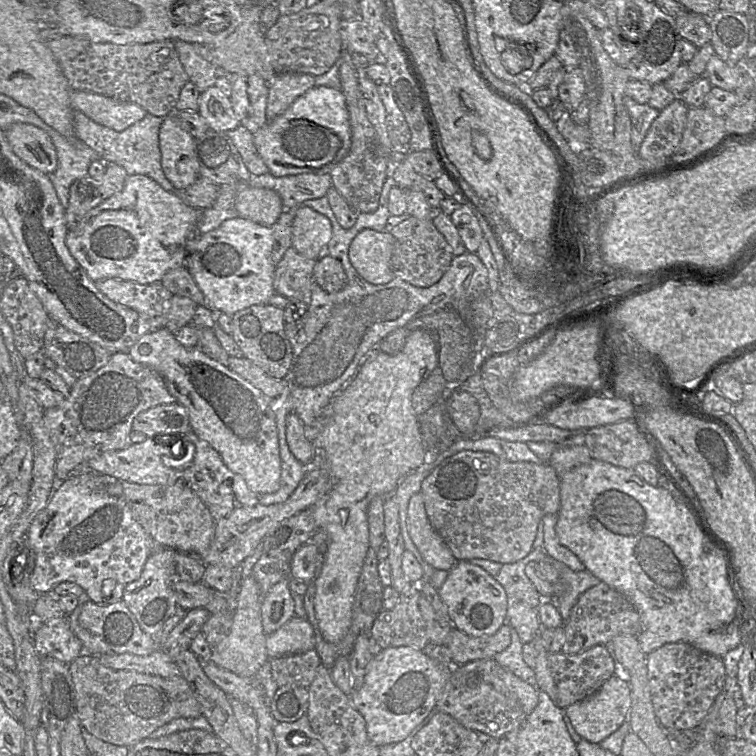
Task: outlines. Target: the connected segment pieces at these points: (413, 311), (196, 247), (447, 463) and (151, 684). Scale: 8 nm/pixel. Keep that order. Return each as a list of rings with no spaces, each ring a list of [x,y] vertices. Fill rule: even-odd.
[[[387,176],[382,187],[379,205],[376,211],[373,213],[358,213],[357,220],[354,226],[350,229],[344,229],[339,225],[333,211],[331,210],[327,196],[313,200],[306,200],[302,203],[302,205],[300,205],[309,207],[323,214],[330,220],[332,226],[332,237],[326,247],[325,254],[330,255],[341,262],[347,276],[347,283],[341,291],[329,294],[314,282],[311,286],[312,295],[310,307],[307,313],[299,319],[299,321],[297,321],[296,326],[293,328],[291,333],[287,334],[287,338],[292,346],[293,358],[290,369],[284,378],[285,389],[280,396],[268,399],[269,407],[276,416],[276,427],[281,460],[280,488],[275,493],[259,496],[260,503],[264,506],[285,502],[298,487],[308,469],[308,467],[301,464],[295,458],[289,449],[286,434],[286,418],[288,414],[294,412],[300,417],[305,428],[308,430],[311,440],[311,437],[317,434],[325,424],[327,408],[330,406],[334,397],[355,379],[355,371],[359,366],[362,366],[365,356],[372,351],[373,348],[376,348],[384,337],[398,328],[405,327],[415,317],[430,315],[443,309],[456,310],[464,321],[466,307],[489,289],[487,268],[476,253],[467,251],[460,256],[454,256],[449,268],[443,274],[442,278],[434,285],[426,288],[414,286],[397,277],[387,284],[374,285],[366,282],[358,274],[349,260],[348,250],[350,244],[356,235],[365,229],[385,232],[387,220],[391,215],[388,209],[389,192],[395,185],[396,182],[393,177]]]
[[[236,217],[200,235],[188,245],[185,266],[213,312],[233,316],[252,305],[263,305],[275,293],[275,267],[271,260],[273,228]]]
[[[465,450],[448,457],[424,479],[420,492],[431,525],[458,561],[476,558],[515,563],[533,550],[542,518],[560,510],[560,477],[549,463],[510,462],[491,452]]]
[[[80,655],[69,667],[81,726],[104,742],[131,747],[173,719],[202,715],[199,694],[182,675],[162,678],[135,671],[115,670],[104,666],[92,655]]]

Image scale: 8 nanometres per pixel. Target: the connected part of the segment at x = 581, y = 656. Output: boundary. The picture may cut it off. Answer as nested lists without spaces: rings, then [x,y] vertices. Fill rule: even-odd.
[[[596,645],[574,655],[549,653],[548,661],[557,689],[556,704],[563,710],[596,693],[608,679],[620,671],[608,645]]]

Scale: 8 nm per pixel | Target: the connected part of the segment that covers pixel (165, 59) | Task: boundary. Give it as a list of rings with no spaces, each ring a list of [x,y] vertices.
[[[62,35],[46,44],[72,90],[93,92],[119,102],[134,103],[153,116],[164,118],[172,114],[181,89],[189,82],[174,41],[171,40],[113,44],[93,42],[87,37]]]

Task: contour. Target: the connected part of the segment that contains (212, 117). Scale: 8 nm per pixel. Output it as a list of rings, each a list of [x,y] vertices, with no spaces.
[[[215,85],[200,94],[198,103],[198,113],[206,120],[209,129],[226,132],[240,125],[233,111],[230,97],[223,95]]]

